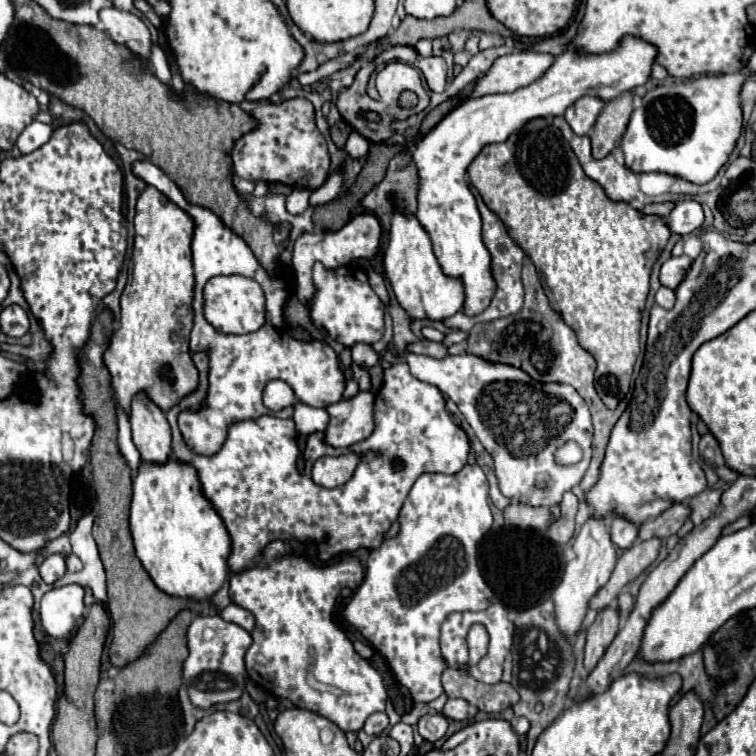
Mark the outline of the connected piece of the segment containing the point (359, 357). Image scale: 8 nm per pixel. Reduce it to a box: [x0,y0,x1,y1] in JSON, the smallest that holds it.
[351,343,377,369]

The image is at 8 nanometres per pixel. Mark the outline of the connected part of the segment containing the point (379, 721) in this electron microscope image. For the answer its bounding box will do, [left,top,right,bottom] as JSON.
[363,713,389,735]

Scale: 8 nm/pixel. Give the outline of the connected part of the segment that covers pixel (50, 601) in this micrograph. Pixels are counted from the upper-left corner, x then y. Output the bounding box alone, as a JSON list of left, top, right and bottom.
[41,585,85,639]

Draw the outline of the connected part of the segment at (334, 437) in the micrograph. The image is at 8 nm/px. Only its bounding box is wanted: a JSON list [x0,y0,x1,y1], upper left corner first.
[325,391,375,447]

